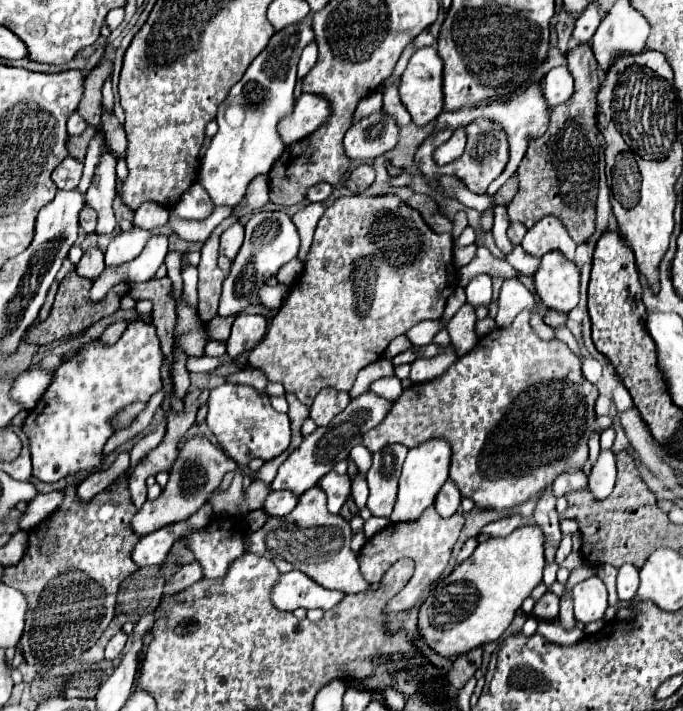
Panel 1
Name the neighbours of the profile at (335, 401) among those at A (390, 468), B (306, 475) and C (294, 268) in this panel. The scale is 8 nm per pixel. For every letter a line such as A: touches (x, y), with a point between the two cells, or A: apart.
A: apart
B: touches (335, 415)
C: apart

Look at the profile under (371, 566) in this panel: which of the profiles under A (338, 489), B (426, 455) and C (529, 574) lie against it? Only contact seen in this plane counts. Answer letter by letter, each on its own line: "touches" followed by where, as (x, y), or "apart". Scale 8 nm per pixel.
A: apart
B: touches (413, 520)
C: touches (434, 585)

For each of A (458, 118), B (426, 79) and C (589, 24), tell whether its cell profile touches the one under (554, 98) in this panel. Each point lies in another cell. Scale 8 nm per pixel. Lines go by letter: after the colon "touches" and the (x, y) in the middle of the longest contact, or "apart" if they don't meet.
A: touches (543, 98)
B: apart
C: apart

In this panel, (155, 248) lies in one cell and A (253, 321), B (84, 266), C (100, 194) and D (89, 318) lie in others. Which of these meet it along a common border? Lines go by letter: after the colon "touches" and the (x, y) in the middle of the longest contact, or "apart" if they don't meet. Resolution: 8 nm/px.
A: apart
B: touches (99, 274)
C: apart
D: touches (105, 294)

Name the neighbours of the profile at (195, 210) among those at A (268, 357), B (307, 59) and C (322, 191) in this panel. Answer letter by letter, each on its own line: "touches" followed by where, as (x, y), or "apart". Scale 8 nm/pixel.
A: apart
B: apart
C: apart

